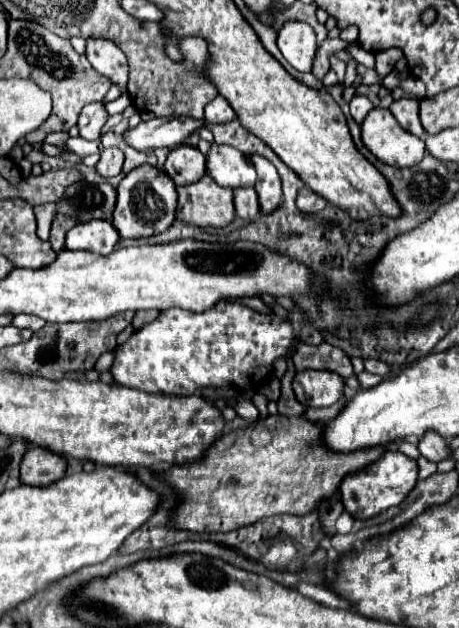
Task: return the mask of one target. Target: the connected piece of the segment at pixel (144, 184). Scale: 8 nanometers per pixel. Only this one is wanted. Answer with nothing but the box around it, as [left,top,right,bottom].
[113,164,177,238]

